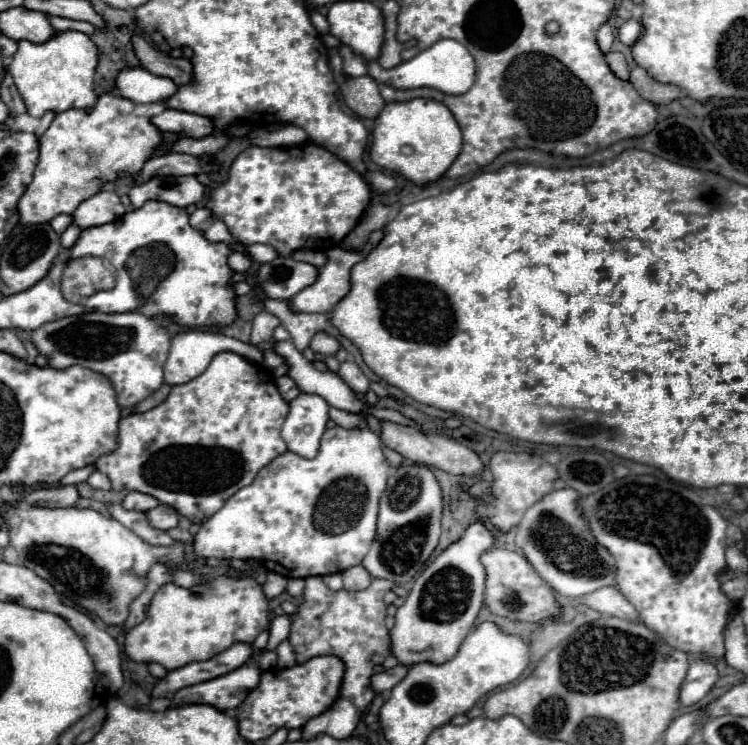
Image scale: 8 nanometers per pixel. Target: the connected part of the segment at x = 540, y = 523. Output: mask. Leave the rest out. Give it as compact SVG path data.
M566 487L550 491L542 501L536 501L522 517L516 533L516 545L524 551L526 559L544 577L550 587L562 597L582 597L600 587L612 585L614 579L614 559L610 553L598 545L576 507L578 491Z

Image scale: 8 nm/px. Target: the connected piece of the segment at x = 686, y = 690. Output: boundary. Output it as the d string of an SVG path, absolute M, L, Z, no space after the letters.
M712 661L690 663L686 679L680 687L680 697L678 697L680 705L684 705L684 707L698 705L708 695L708 691L716 683L716 679L718 679L718 671Z

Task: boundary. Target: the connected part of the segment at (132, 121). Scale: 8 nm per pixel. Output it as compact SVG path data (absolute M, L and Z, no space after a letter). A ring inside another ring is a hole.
M104 93L98 97L96 105L90 109L68 109L54 117L52 125L40 137L40 157L34 171L34 179L28 185L26 193L18 201L20 219L26 225L48 223L56 215L70 215L86 197L102 191L106 185L114 185L118 179L130 175L138 177L142 165L162 147L162 133L150 121L150 117L142 117L134 113L136 105L130 99Z

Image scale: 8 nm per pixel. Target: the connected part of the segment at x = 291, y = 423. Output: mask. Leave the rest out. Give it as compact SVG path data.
M300 393L290 401L290 413L282 425L282 439L288 451L314 459L320 449L320 439L326 431L330 405L320 395Z

